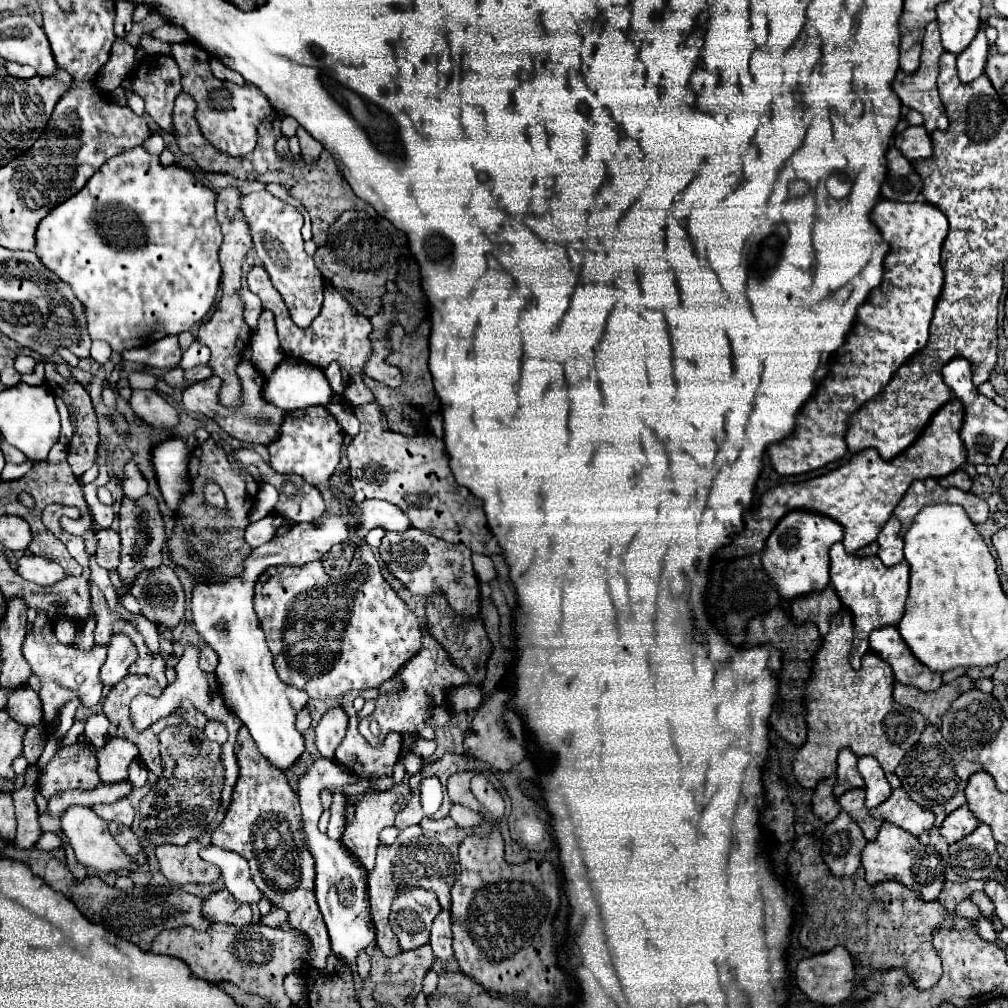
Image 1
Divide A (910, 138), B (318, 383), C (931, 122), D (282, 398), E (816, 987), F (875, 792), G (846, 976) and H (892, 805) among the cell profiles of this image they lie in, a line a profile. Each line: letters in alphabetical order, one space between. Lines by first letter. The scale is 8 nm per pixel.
A
B D
C
E G
F
H

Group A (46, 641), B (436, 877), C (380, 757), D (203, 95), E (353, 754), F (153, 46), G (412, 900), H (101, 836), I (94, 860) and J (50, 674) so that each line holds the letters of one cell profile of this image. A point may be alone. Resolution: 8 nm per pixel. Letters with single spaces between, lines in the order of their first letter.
A J
B
C E
D
F
G
H I

